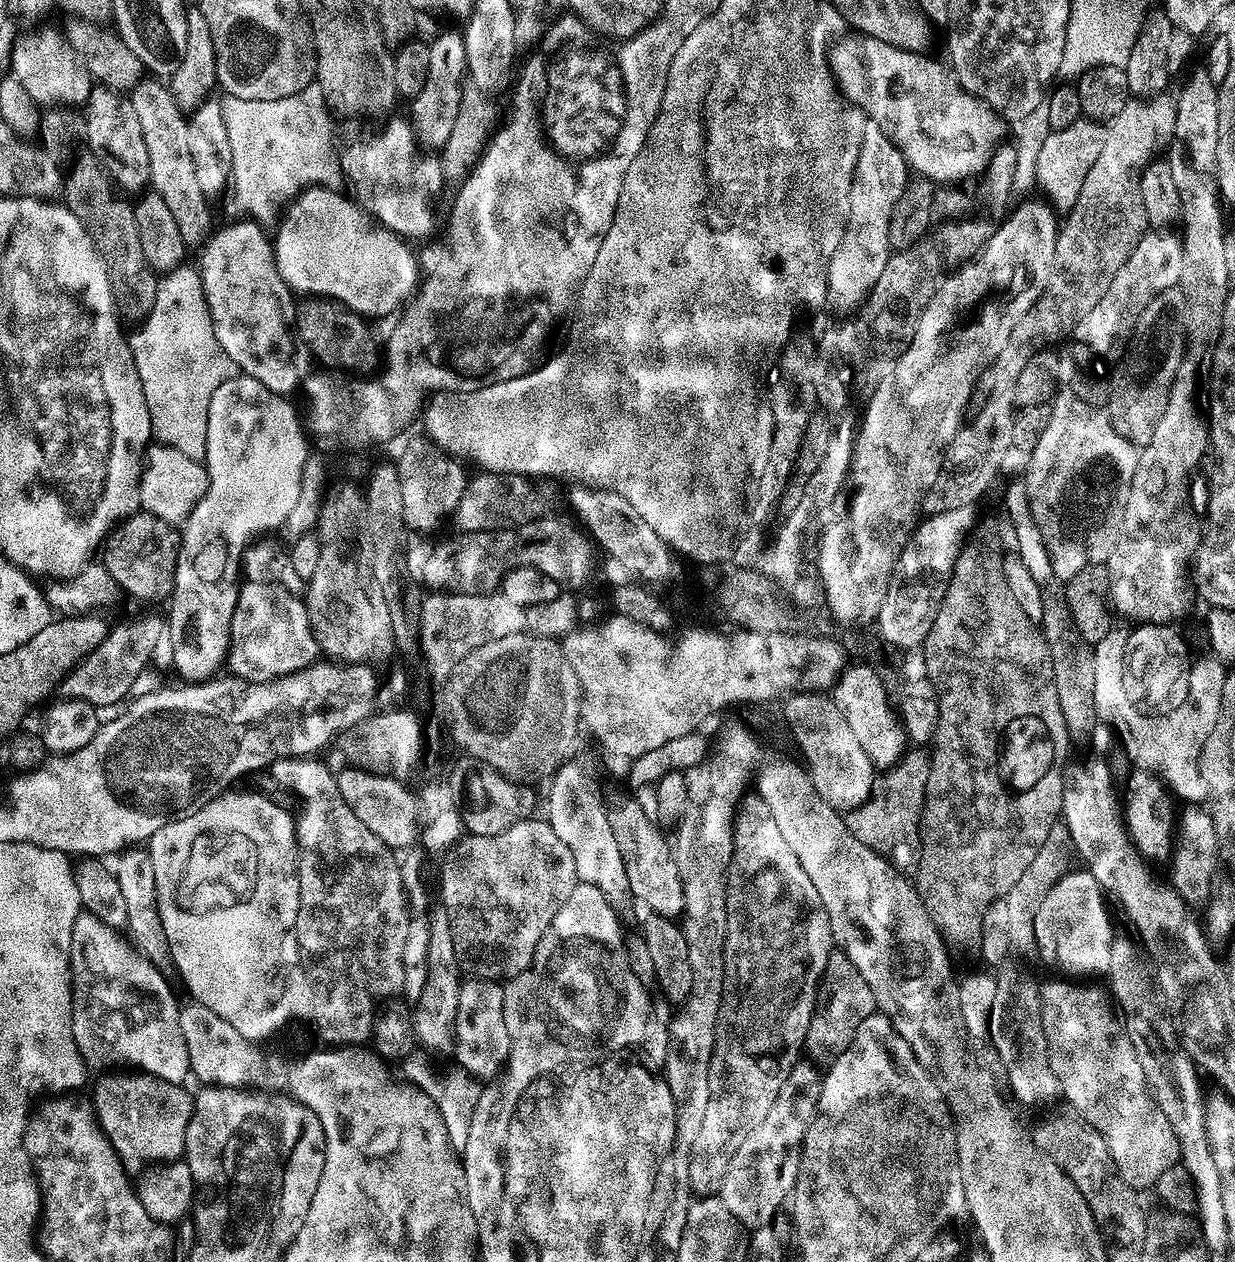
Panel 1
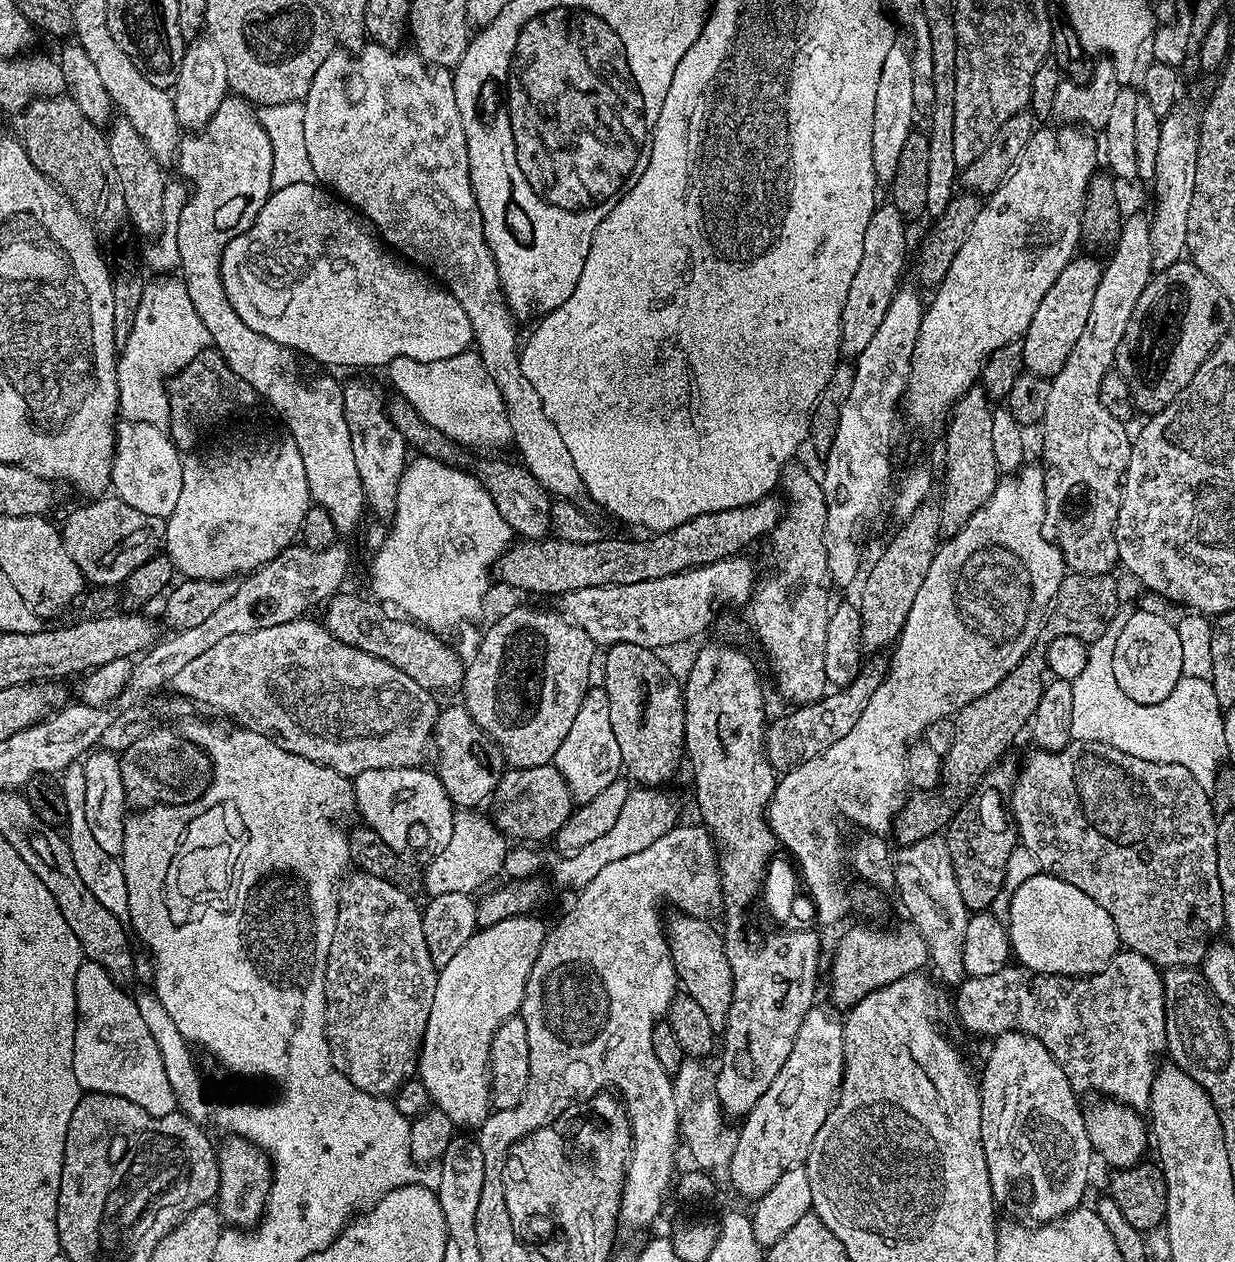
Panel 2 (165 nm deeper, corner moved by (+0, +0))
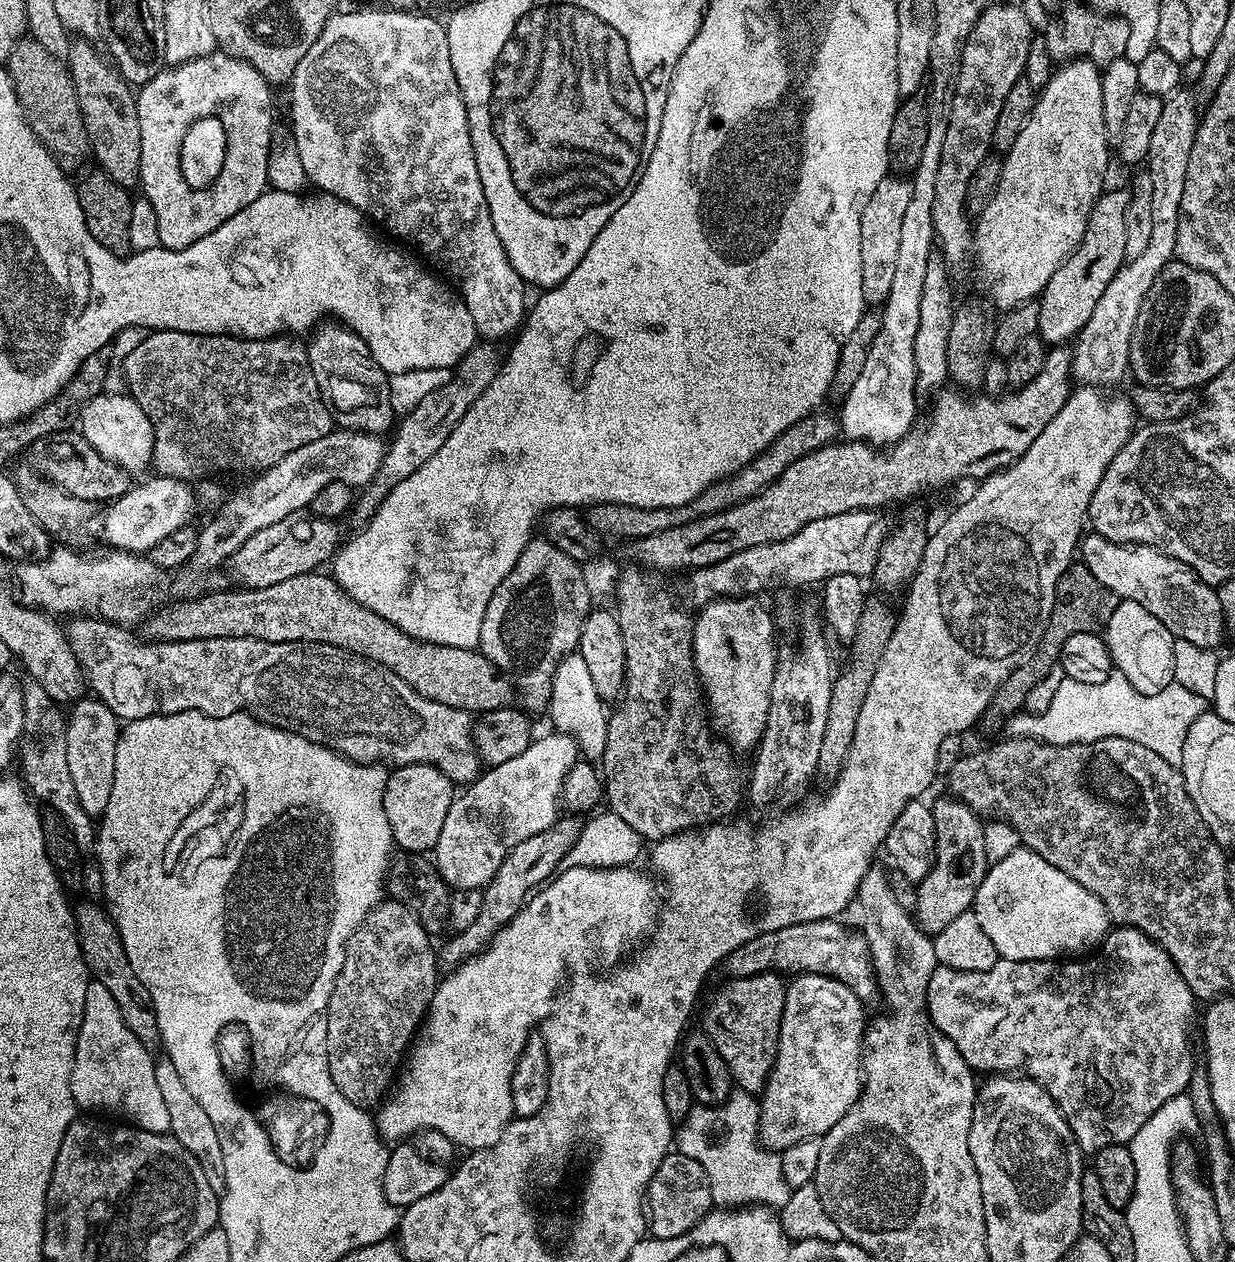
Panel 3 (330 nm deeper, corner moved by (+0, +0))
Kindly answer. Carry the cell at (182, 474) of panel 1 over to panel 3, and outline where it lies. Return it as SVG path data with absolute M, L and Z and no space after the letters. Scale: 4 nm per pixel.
M106 390L101 396L89 400L80 410L78 431L98 454L102 454L102 458L114 462L122 471L129 474L149 471L154 450L152 423L133 396L120 392Z

